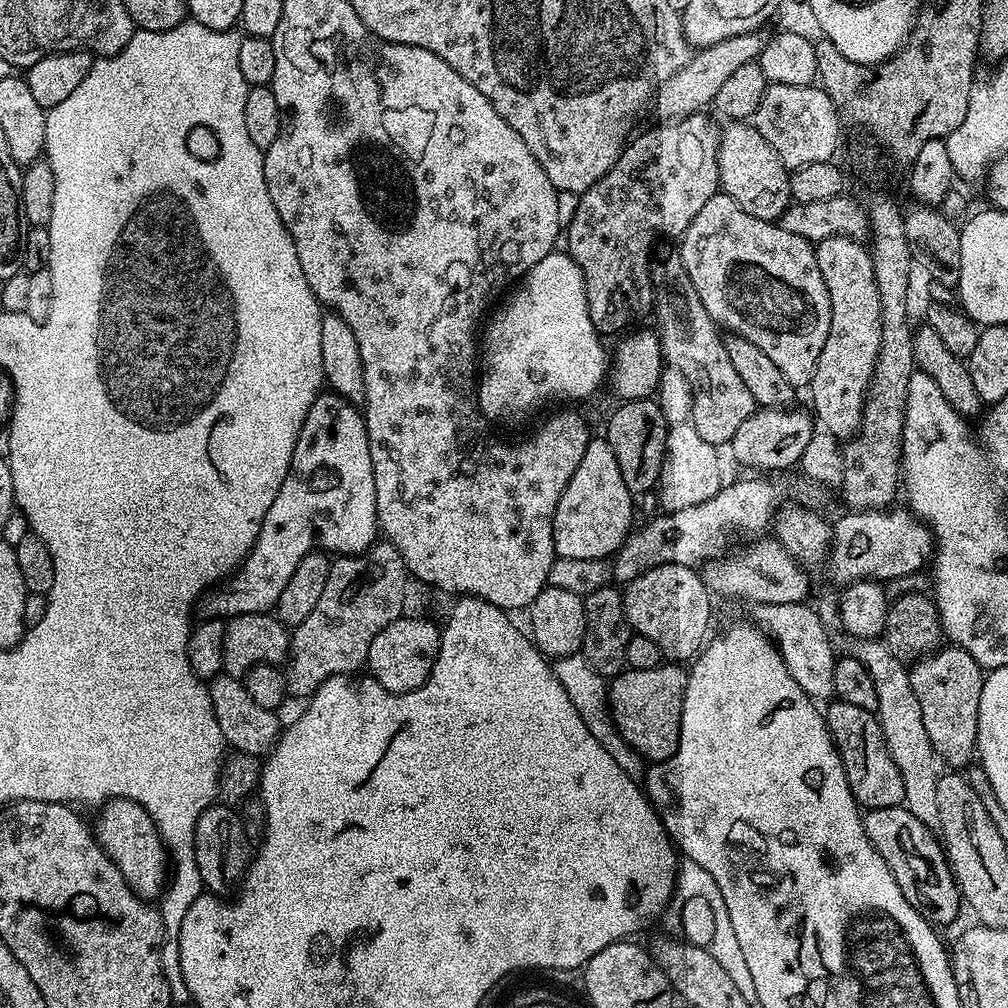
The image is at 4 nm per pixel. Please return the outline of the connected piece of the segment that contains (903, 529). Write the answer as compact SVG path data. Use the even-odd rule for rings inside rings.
M892 506L887 510L883 508L870 508L867 510L848 510L845 511L845 516L841 518L840 521L835 521L834 524L834 543L832 546L832 551L830 553L830 564L836 567L836 580L840 583L840 586L847 586L850 584L855 584L857 580L874 580L877 582L889 582L888 580L900 580L903 576L912 576L920 567L927 565L931 561L934 555L934 541L932 538L932 529L924 523L923 520L914 515L907 507L904 506Z

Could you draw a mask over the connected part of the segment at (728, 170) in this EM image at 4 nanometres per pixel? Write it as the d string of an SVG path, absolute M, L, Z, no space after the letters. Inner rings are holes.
M732 122L720 133L720 149L718 150L718 168L720 170L720 187L746 214L754 214L754 218L762 218L773 222L788 205L793 203L790 194L790 170L778 158L774 146L758 134L758 130L748 122Z

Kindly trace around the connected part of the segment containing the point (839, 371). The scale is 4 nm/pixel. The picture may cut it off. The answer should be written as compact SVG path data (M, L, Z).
M835 236L826 238L822 243L815 245L816 257L818 258L818 270L822 270L822 282L826 282L826 290L830 294L830 334L826 338L826 346L822 346L822 354L818 354L818 366L810 385L812 392L812 404L815 419L823 431L837 438L851 438L860 430L860 420L864 416L864 397L868 394L868 387L874 374L874 366L878 362L880 343L882 342L882 302L878 294L878 282L874 282L874 262L871 251L861 241L851 240L849 236Z

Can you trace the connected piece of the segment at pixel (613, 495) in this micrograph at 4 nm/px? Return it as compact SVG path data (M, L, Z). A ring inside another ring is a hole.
M589 439L586 454L574 470L574 478L566 486L554 514L554 546L562 558L611 557L624 544L634 527L632 521L634 493L622 482L622 470L618 470L618 458L610 450L607 439Z

